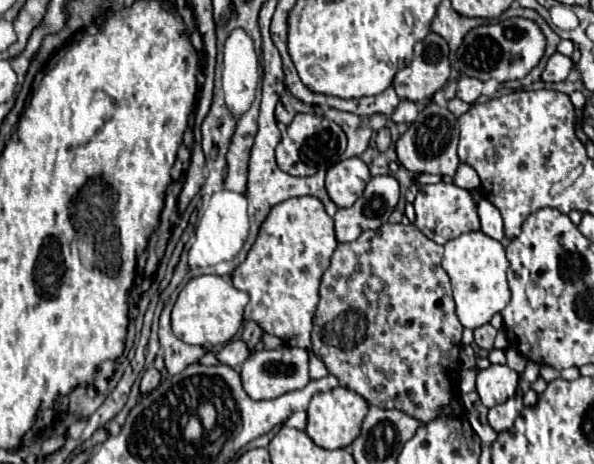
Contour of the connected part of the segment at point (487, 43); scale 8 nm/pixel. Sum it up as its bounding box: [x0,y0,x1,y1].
[456,17,546,83]

